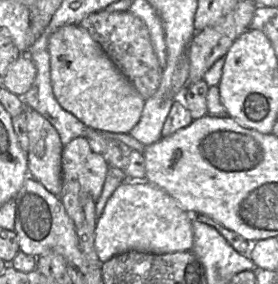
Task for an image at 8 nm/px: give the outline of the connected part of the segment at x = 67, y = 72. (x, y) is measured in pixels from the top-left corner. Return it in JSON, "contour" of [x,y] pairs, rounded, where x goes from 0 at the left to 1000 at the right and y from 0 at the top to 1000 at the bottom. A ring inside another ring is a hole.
{"contour":[[[230,88],[176,123],[180,268],[191,331],[237,391],[306,444],[360,465],[468,468],[507,415],[522,352],[432,254],[363,162],[288,88]]]}

